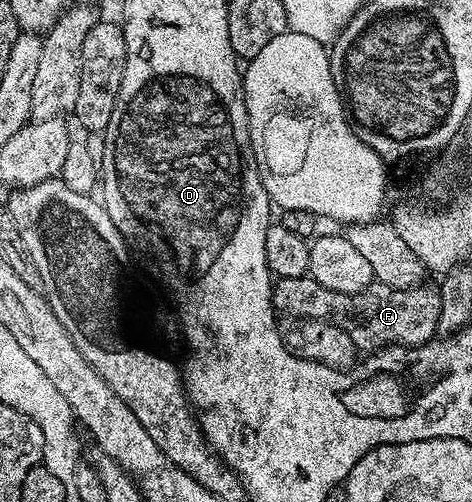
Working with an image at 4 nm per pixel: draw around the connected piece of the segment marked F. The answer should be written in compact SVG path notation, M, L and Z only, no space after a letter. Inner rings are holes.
M310 274L297 278L278 278L271 289L276 313L301 320L327 320L353 338L360 353L370 354L389 344L414 346L436 339L441 318L441 294L438 287L394 288L373 282L357 294L341 294L321 286Z

